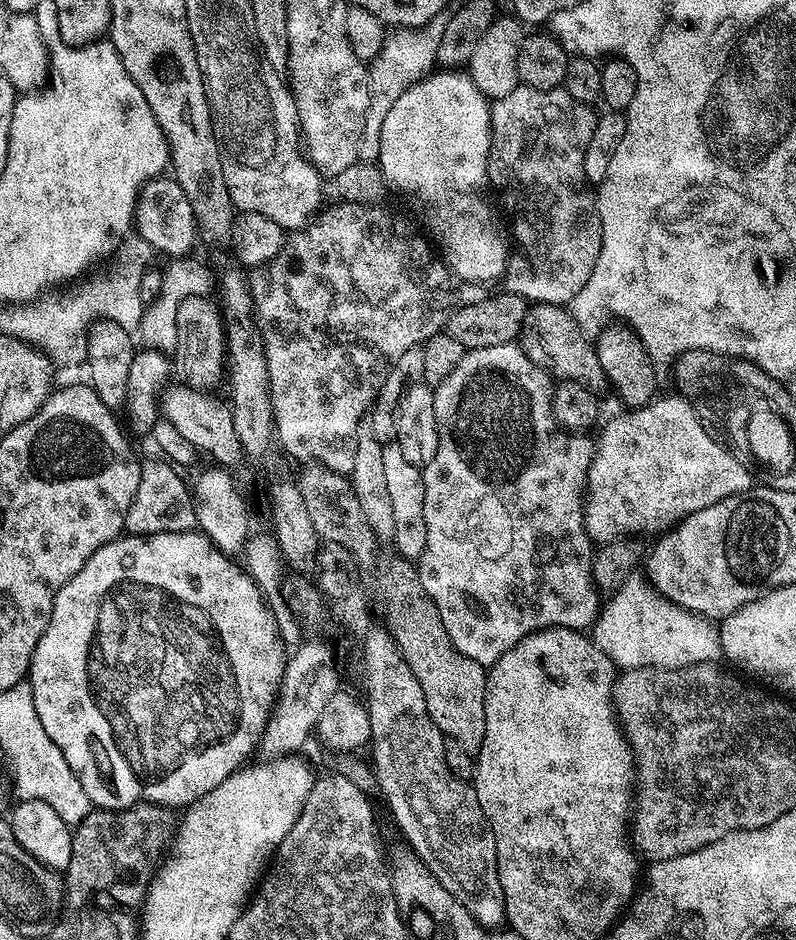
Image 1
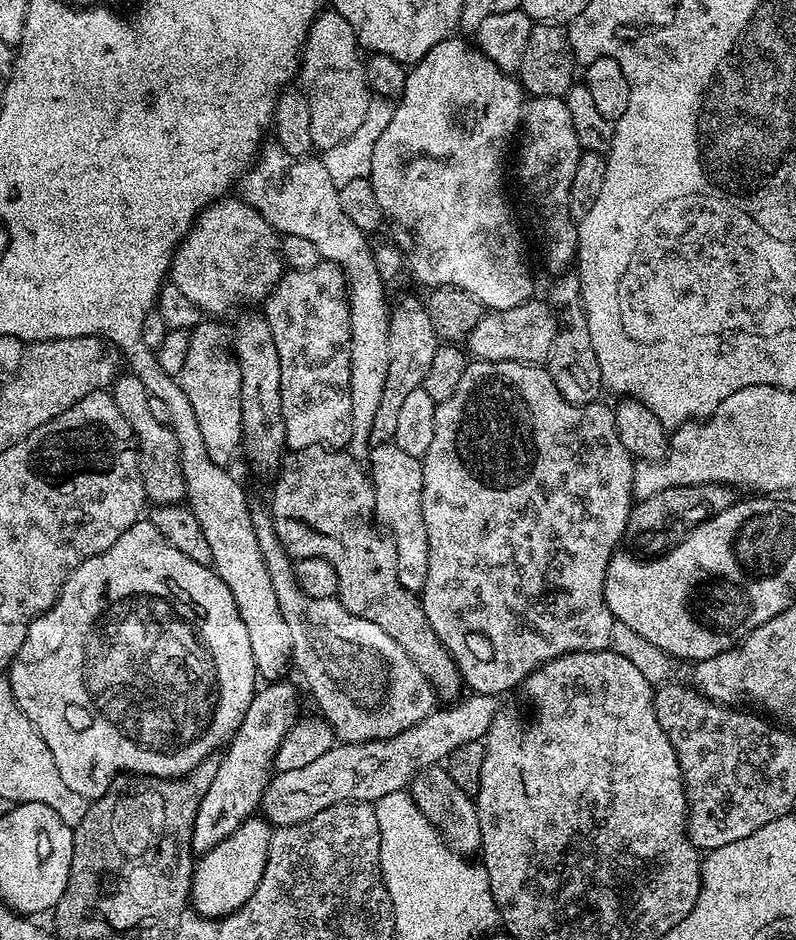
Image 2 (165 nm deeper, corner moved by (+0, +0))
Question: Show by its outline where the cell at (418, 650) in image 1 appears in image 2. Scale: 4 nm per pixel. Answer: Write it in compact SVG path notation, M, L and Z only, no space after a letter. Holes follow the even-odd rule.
M317 446L315 448L297 448L289 451L285 455L279 472L274 477L276 485L272 488L272 504L270 503L270 511L272 513L272 521L274 522L274 530L278 534L278 538L282 542L282 546L288 552L288 555L297 561L304 559L324 559L337 572L338 586L336 596L342 606L346 606L346 610L350 610L350 614L354 614L358 618L366 618L366 622L374 622L378 626L382 626L382 630L386 630L386 634L390 634L390 638L394 638L394 642L398 642L398 646L402 646L402 650L406 650L406 654L410 654L410 658L414 662L414 666L418 666L418 670L432 684L432 689L436 691L437 697L444 702L456 702L461 699L462 691L465 687L463 677L460 676L460 670L456 665L452 653L449 652L448 646L436 636L434 630L426 614L421 597L417 593L402 586L402 582L398 582L398 554L396 553L396 544L392 540L392 536L386 531L379 520L376 518L376 503L374 502L374 490L372 489L372 481L365 467L351 456L346 450L337 450L334 448L326 448Z

